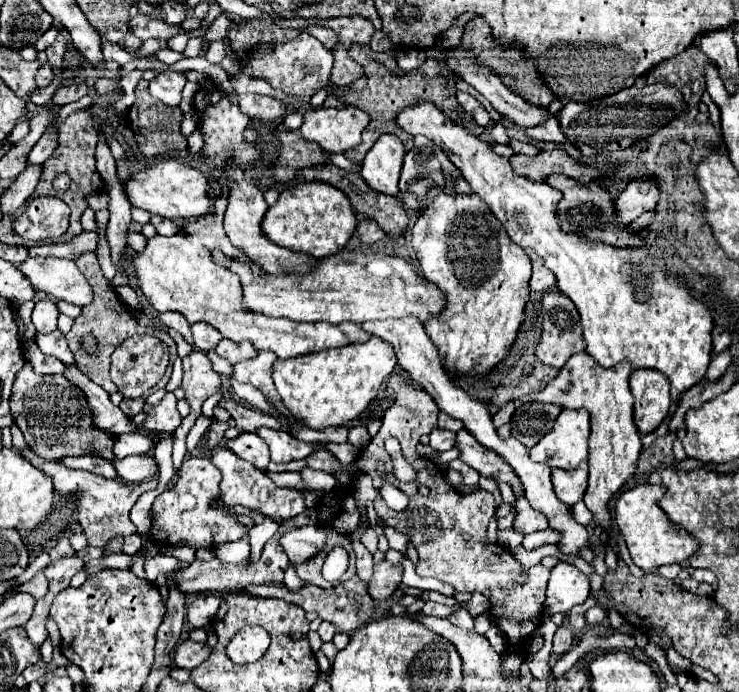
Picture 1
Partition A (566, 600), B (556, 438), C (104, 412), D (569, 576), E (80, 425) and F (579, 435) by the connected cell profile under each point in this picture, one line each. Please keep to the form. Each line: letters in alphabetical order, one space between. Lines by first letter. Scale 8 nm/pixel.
A D
B F
C
E

